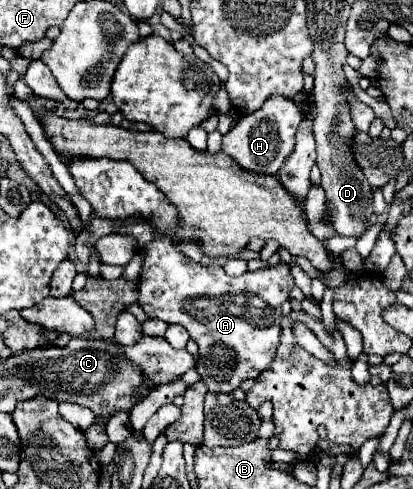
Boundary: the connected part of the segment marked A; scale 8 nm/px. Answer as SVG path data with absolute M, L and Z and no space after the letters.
M67 159L65 161L71 177L75 179L77 189L81 195L91 203L93 213L97 217L109 219L109 221L123 221L123 219L147 219L155 235L153 239L143 247L145 259L143 259L143 271L139 281L139 305L151 319L161 319L165 323L179 323L183 325L191 339L199 345L197 355L197 373L203 377L211 393L231 393L239 387L243 379L257 379L269 363L273 363L273 355L277 353L277 343L281 337L281 303L289 299L291 289L295 287L295 279L291 275L291 265L285 261L279 261L273 267L263 267L257 273L243 273L239 277L229 277L221 265L201 265L187 255L179 251L181 241L175 239L177 227L179 227L179 215L177 207L173 207L161 189L157 189L155 183L145 181L145 177L129 163L129 161L115 161L115 159Z

